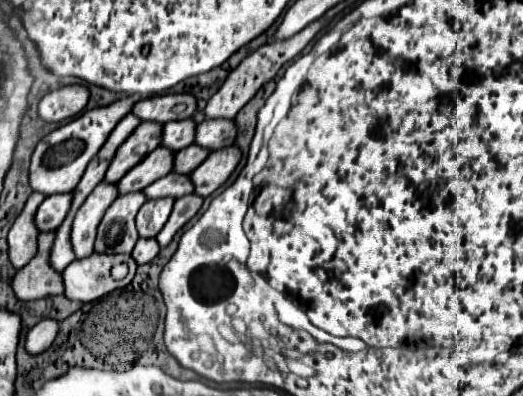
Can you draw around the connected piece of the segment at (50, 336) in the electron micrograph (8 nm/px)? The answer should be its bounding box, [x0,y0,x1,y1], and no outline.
[27,319,59,353]

